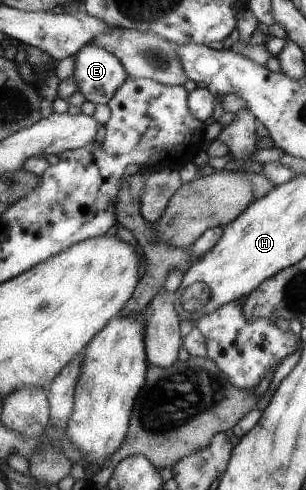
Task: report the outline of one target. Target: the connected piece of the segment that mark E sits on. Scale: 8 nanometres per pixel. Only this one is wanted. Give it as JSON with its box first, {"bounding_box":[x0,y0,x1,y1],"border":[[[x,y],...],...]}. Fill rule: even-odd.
{"bounding_box":[73,43,129,104],"border":[[[93,43],[84,45],[75,55],[73,77],[78,91],[87,101],[108,104],[129,75],[122,60]]]}

